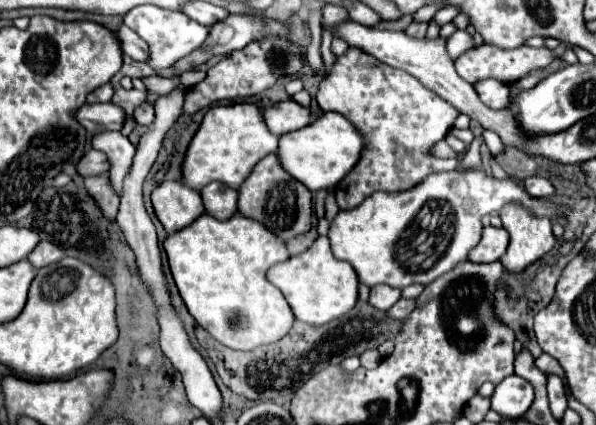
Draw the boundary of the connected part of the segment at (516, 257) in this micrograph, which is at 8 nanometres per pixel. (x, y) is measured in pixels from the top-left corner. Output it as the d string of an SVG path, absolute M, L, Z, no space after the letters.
M506 204L500 218L504 228L510 232L508 252L500 260L506 270L524 270L556 244L550 220L546 216L536 216L522 204Z

